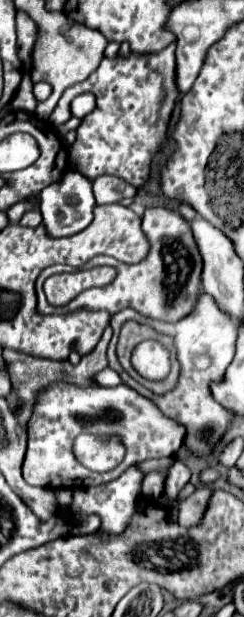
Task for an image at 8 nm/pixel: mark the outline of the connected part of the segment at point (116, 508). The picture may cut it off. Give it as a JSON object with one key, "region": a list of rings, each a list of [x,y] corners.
{"region":[[[129,467],[119,479],[109,483],[109,487],[78,487],[74,489],[73,503],[71,504],[71,514],[75,516],[80,512],[97,513],[103,521],[103,527],[97,531],[99,537],[117,537],[125,533],[125,529],[131,523],[131,517],[137,511],[137,501],[141,501],[141,483],[143,483],[143,473],[137,467]]]}

